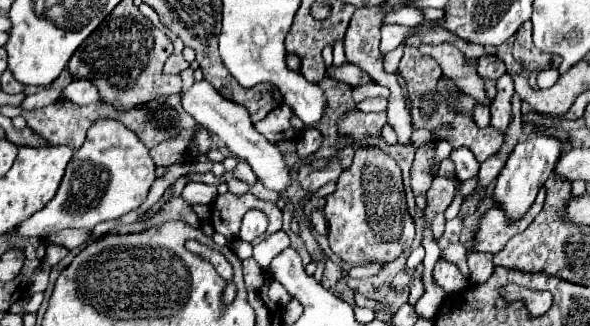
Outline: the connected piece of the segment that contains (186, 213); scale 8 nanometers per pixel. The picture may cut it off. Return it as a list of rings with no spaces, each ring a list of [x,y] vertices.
[[[180,196],[174,198],[174,204],[166,204],[152,220],[148,220],[146,224],[128,224],[126,230],[122,230],[122,234],[130,234],[130,232],[142,232],[148,230],[152,226],[160,226],[168,220],[182,220],[194,228],[200,228],[200,218],[196,216],[196,212],[188,206],[188,202],[184,202]]]

